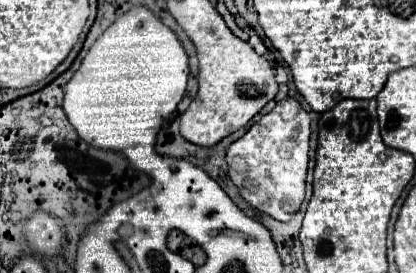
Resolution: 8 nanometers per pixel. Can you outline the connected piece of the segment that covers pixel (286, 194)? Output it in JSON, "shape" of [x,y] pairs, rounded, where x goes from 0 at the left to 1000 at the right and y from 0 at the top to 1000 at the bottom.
{"shape":[[[685,355],[651,414],[608,451],[579,509],[550,531],[541,575],[550,656],[599,751],[666,810],[700,810],[709,795],[733,722],[743,487],[743,414],[704,355]]]}

